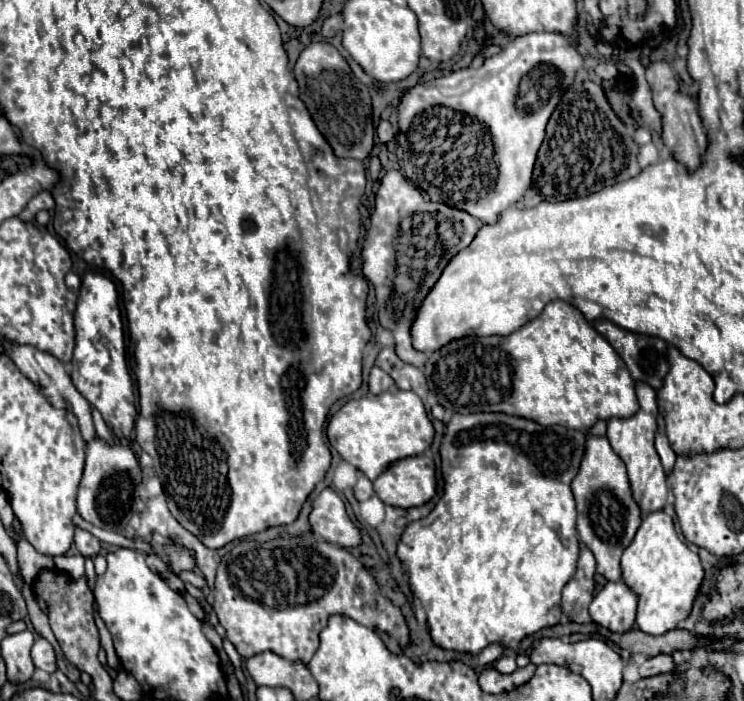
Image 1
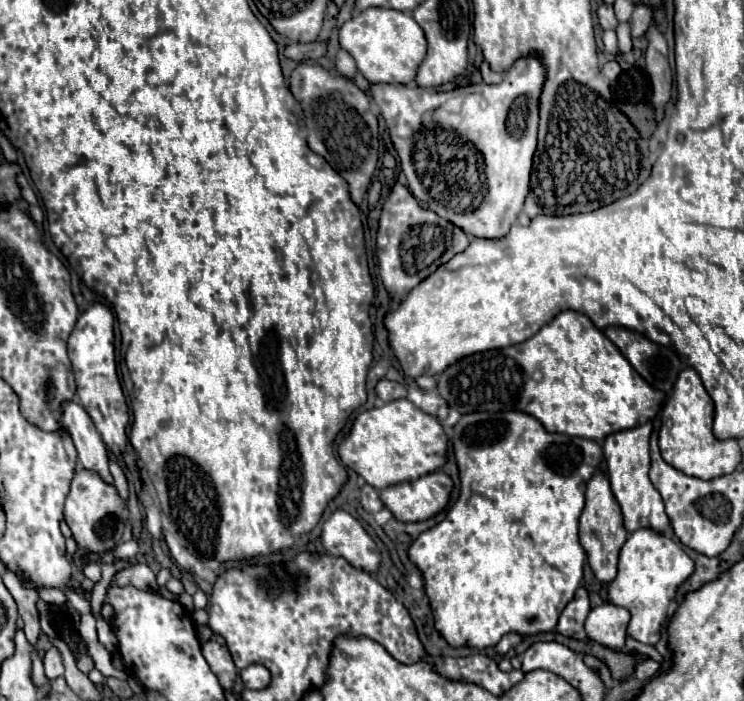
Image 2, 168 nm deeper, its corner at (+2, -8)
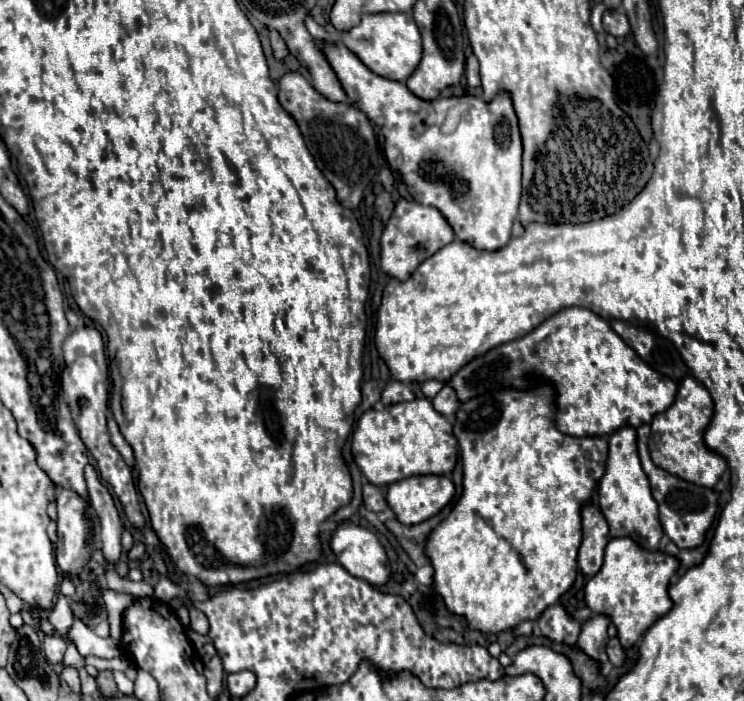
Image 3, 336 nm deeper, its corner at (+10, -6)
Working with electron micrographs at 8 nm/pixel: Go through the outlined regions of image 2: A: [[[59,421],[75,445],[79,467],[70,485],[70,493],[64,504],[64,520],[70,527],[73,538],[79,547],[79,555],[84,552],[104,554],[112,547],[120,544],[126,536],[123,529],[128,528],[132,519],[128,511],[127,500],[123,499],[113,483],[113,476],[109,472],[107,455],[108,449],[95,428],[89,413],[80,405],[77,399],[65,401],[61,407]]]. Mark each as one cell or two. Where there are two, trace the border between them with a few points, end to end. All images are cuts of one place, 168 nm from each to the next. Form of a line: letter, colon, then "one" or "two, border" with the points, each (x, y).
A: two, border (79, 467), (95, 469), (112, 483)

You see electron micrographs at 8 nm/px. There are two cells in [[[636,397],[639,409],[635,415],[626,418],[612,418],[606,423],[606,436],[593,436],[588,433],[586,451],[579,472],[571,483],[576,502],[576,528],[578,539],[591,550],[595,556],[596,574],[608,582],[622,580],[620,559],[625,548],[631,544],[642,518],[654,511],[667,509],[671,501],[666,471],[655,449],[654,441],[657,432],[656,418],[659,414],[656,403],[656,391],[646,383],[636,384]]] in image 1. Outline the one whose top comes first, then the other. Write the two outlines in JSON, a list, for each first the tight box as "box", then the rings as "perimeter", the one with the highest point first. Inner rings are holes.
[{"box":[606,383,671,518],"perimeter":[[[646,383],[636,384],[636,397],[639,409],[635,415],[626,418],[612,418],[606,423],[606,437],[613,451],[625,463],[629,484],[631,484],[631,494],[641,510],[642,518],[654,511],[667,509],[667,499],[669,505],[671,501],[670,487],[668,486],[666,471],[655,449],[654,441],[657,432],[656,418],[659,414],[656,403],[656,391],[646,385]]]},{"box":[571,433,641,582],"perimeter":[[[588,433],[579,472],[571,483],[576,502],[578,539],[595,556],[596,574],[608,582],[622,580],[620,559],[641,526],[641,510],[631,494],[625,463],[605,436]]]}]

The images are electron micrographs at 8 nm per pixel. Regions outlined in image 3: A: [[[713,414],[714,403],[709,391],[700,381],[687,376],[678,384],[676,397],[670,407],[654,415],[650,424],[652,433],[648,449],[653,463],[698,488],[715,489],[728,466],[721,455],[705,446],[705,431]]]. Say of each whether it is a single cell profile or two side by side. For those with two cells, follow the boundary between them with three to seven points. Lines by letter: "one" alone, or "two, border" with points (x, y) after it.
A: one

